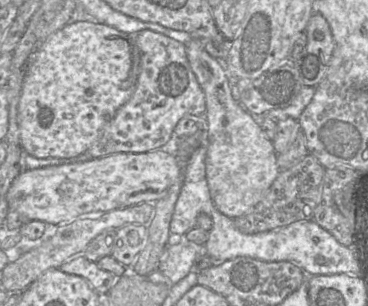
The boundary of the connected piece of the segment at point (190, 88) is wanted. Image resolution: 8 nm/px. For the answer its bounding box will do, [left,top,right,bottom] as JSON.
[86,29,205,158]

